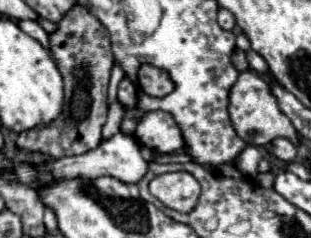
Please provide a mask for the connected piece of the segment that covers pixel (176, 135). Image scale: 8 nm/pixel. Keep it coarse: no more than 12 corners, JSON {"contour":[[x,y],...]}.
{"contour":[[146,112],[134,138],[162,154],[184,148],[172,114]]}

